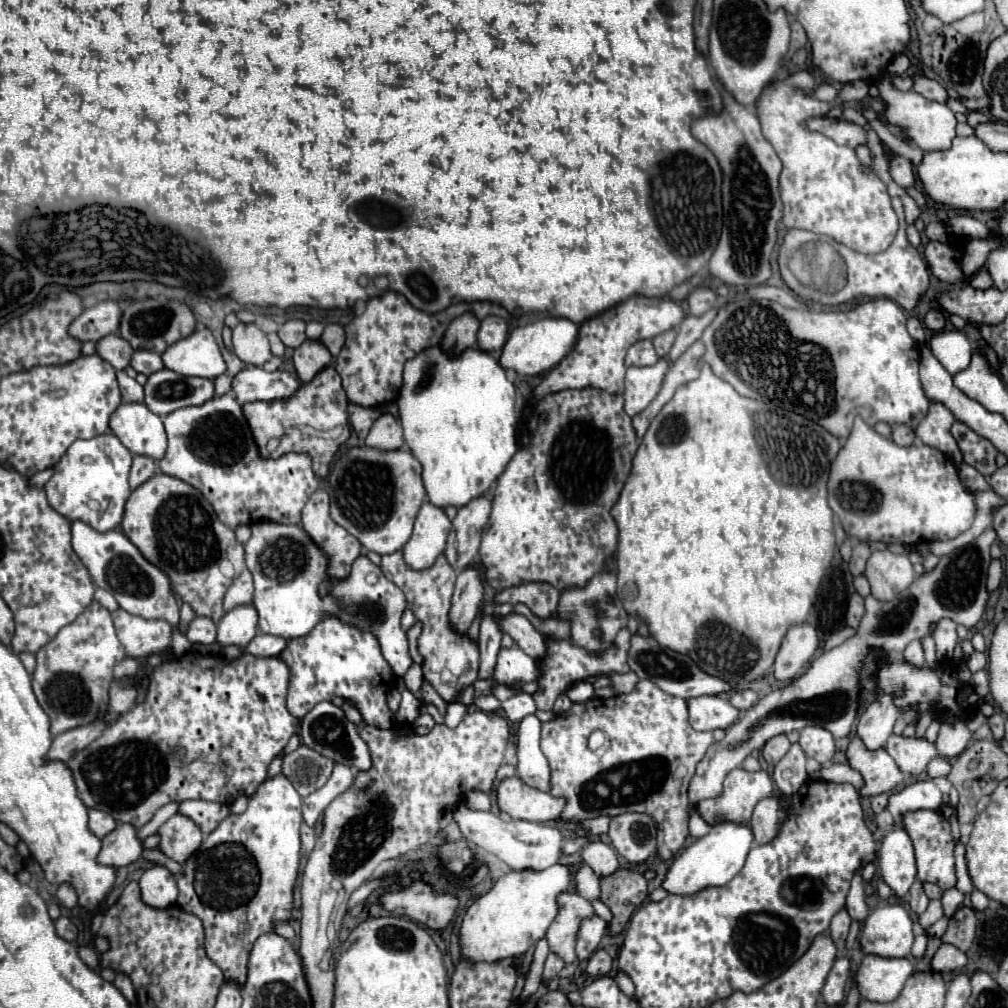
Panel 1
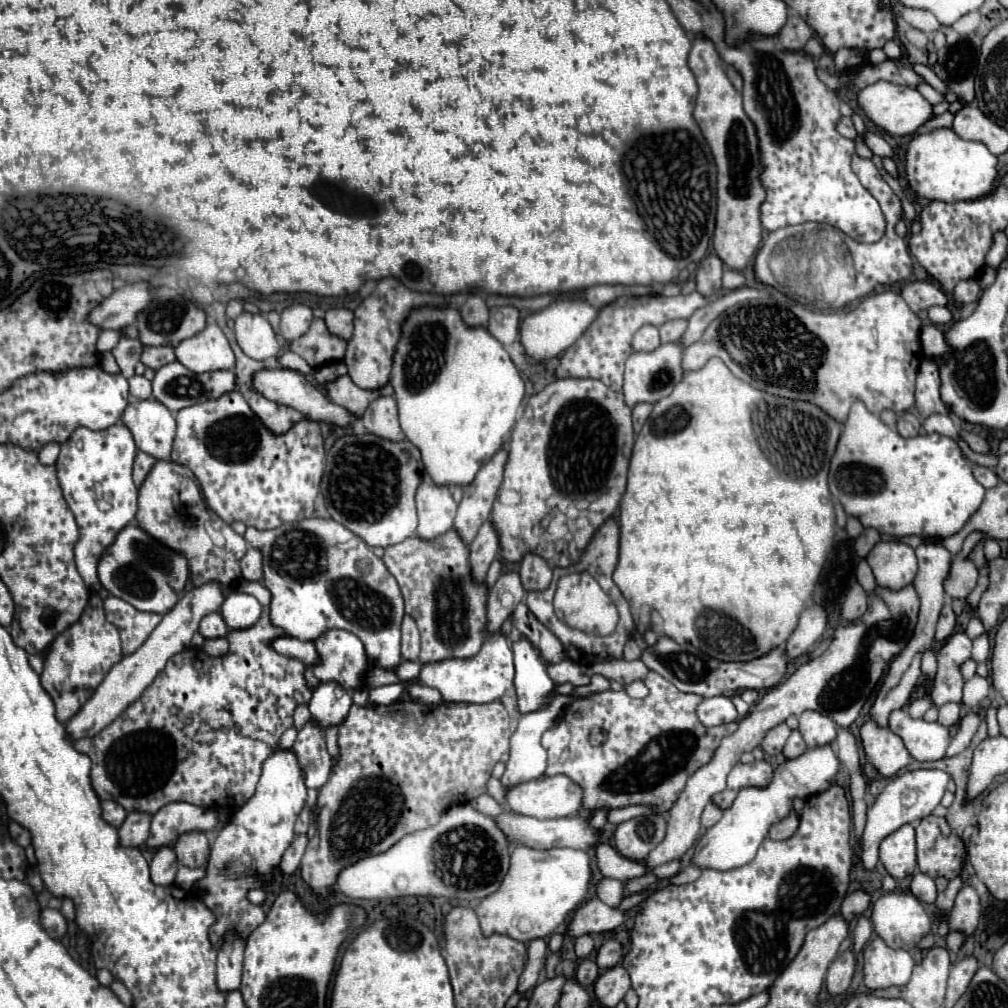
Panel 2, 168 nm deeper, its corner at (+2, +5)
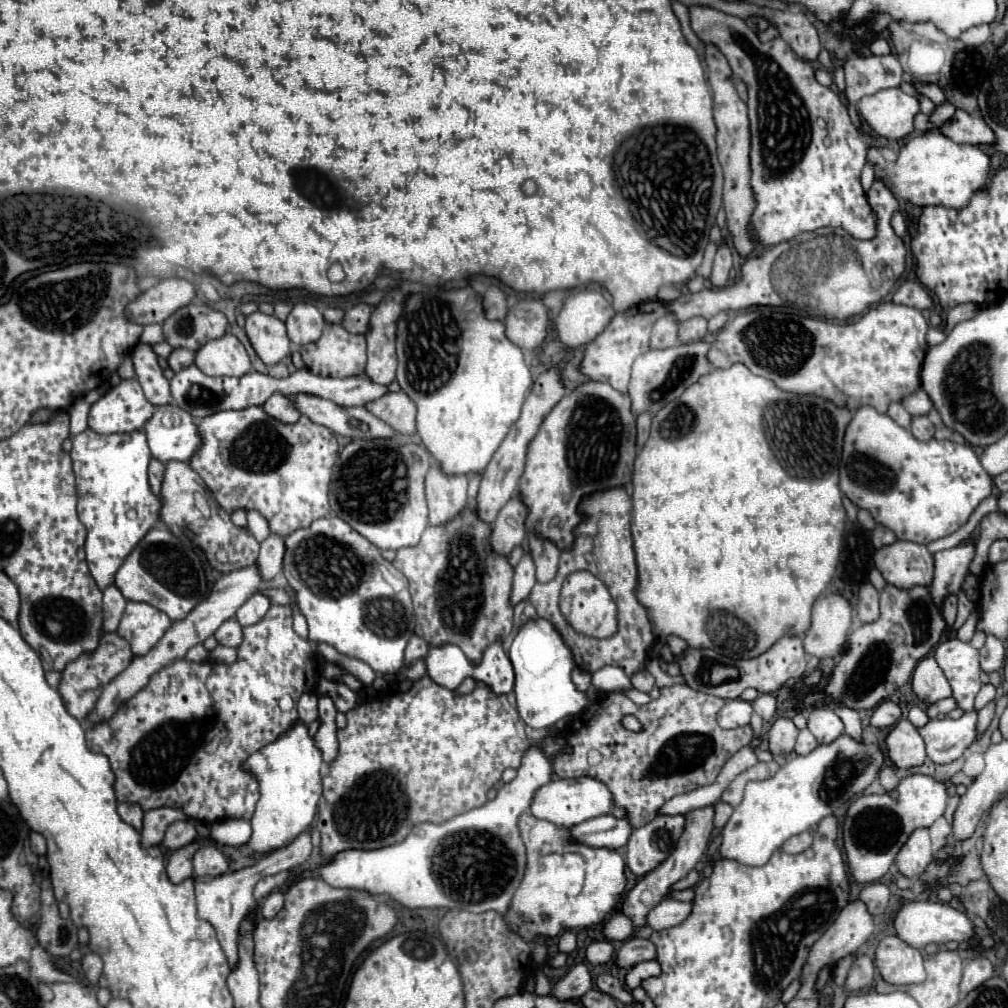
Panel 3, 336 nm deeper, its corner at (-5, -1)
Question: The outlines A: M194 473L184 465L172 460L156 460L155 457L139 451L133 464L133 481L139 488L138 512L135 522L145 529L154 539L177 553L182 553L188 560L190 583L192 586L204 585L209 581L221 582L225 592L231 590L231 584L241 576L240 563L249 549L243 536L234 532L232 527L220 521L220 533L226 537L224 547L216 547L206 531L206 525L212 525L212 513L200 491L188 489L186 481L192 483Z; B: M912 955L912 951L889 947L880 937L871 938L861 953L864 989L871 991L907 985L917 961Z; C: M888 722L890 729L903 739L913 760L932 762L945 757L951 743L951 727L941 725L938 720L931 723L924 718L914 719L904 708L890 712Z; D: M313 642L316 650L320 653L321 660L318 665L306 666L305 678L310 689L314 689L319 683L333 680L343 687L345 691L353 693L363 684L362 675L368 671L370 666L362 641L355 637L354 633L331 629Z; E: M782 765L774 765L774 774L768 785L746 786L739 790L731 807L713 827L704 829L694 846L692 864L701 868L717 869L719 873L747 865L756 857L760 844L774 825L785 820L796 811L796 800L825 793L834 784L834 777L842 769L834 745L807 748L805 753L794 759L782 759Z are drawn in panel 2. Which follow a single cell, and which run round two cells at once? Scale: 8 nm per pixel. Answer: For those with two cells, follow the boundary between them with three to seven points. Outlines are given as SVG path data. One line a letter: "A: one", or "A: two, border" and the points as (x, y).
A: two, border (157, 460), (148, 471), (140, 487)
B: one
C: one
D: one
E: one

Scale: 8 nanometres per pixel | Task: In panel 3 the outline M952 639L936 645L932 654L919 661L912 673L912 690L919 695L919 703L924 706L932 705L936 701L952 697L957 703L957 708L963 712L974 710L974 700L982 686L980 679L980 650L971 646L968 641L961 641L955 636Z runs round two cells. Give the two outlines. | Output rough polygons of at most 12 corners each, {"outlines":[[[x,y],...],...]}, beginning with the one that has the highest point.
{"outlines":[[[941,639],[932,655],[957,708],[973,711],[982,686],[980,650]],[[932,654],[912,673],[912,690],[924,706],[952,697]]]}

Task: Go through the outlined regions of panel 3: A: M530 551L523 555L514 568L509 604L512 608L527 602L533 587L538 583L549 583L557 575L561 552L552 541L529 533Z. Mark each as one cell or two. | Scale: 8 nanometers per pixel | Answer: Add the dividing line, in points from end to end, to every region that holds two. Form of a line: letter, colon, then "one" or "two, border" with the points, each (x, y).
A: two, border (529, 552), (534, 567), (537, 581)

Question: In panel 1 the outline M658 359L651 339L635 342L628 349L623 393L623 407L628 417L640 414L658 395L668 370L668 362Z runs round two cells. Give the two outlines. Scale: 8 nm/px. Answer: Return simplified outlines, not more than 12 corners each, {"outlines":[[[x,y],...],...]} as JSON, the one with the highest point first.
{"outlines":[[[651,339],[630,346],[626,367],[652,366],[658,359]],[[668,362],[627,367],[623,407],[640,414],[661,389]]]}

